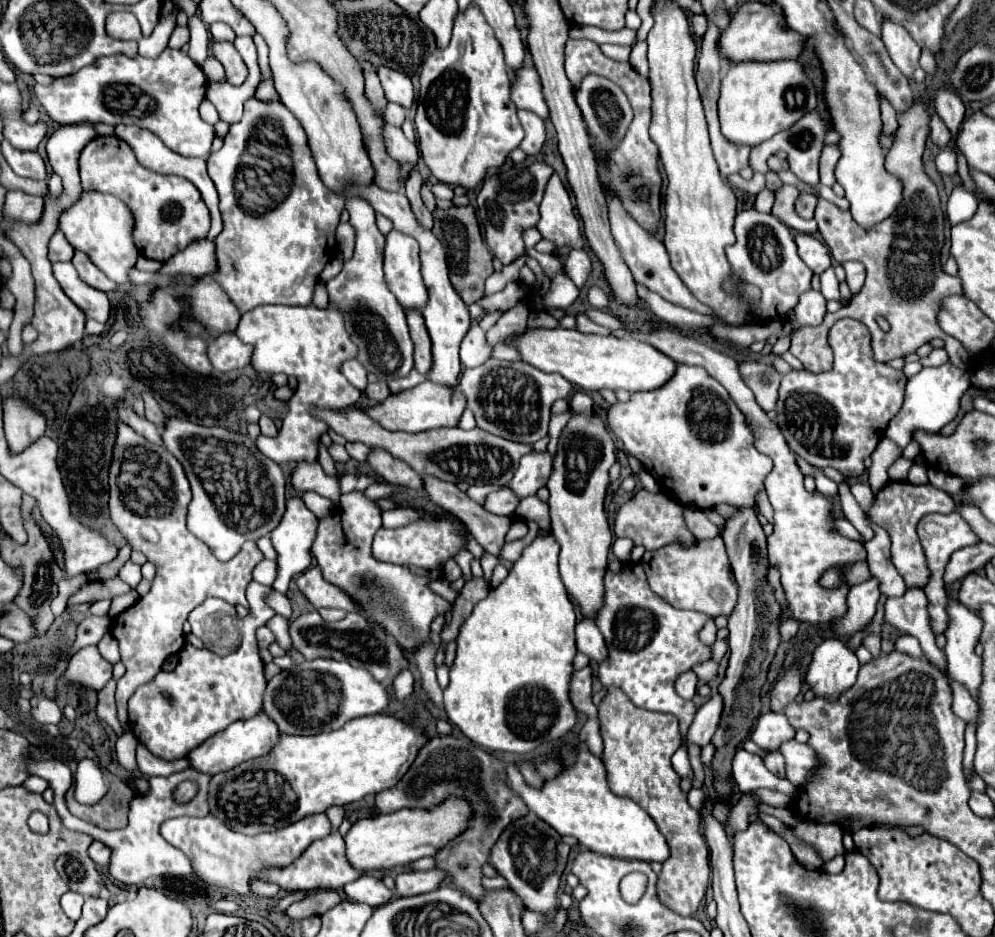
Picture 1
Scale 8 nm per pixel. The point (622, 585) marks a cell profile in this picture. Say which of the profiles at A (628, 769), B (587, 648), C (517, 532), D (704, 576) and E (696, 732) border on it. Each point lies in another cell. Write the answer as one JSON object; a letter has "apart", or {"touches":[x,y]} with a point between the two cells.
{"A":{"touches":[647,709]},"B":{"touches":[604,641]},"C":"apart","D":{"touches":[665,599]},"E":{"touches":[691,721]}}

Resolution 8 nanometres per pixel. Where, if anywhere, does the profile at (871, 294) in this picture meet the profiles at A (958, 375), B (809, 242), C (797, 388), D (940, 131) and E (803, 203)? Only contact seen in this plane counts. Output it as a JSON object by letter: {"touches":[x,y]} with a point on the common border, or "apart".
{"A":{"touches":[957,366]},"B":{"touches":[827,246]},"C":{"touches":[832,348]},"D":{"touches":[928,130]},"E":{"touches":[814,208]}}

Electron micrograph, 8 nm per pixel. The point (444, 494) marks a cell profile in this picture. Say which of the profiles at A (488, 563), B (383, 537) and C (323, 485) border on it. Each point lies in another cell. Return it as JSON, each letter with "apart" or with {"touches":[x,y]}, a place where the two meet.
{"A":{"touches":[491,552]},"B":{"touches":[457,519]},"C":"apart"}

